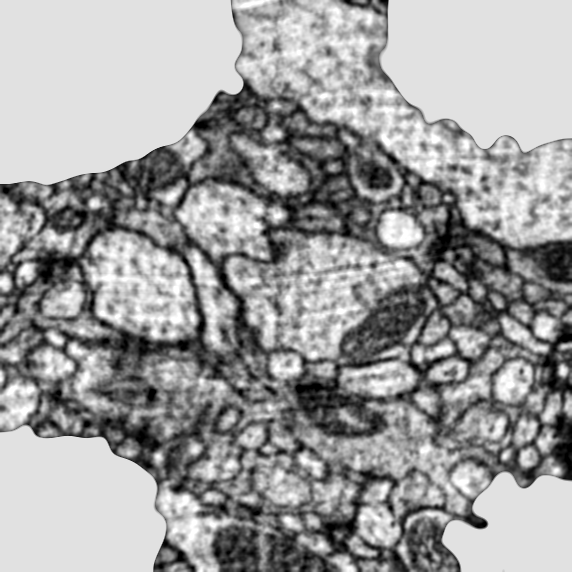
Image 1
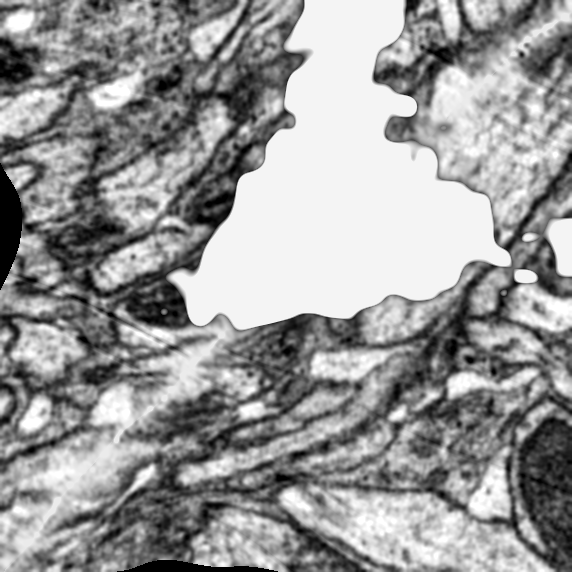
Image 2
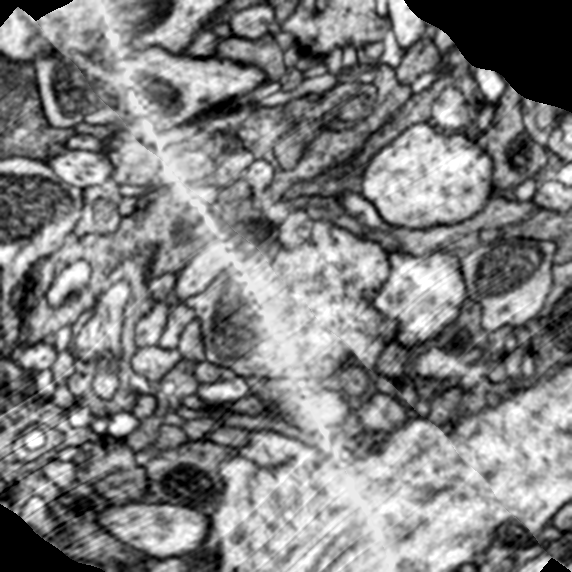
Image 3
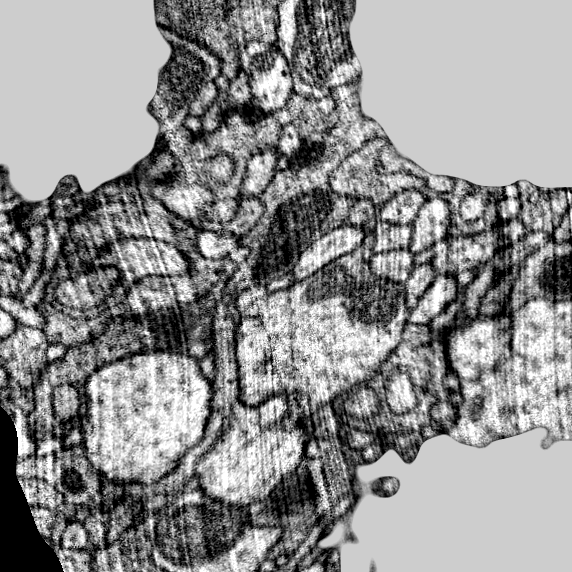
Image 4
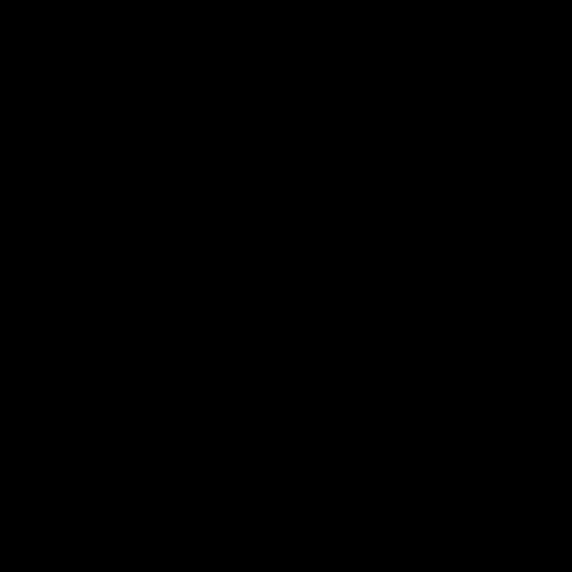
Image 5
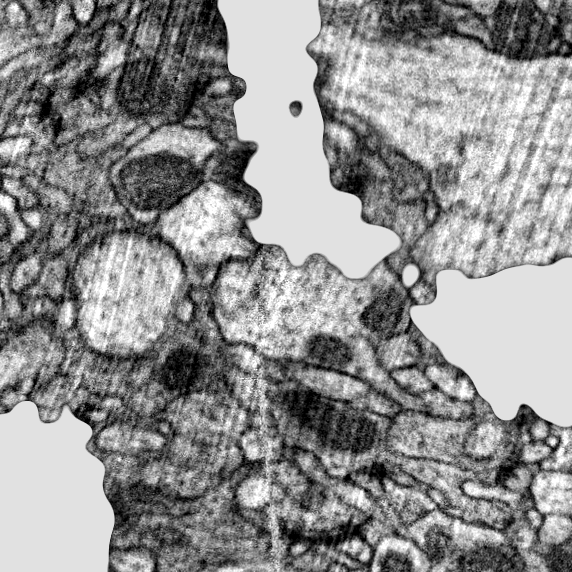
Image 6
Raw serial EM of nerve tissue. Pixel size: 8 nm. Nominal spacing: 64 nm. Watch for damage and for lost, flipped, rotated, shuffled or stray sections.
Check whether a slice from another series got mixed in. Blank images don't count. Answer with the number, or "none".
2

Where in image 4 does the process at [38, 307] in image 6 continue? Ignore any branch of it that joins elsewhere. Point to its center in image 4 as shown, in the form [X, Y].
[51, 444]

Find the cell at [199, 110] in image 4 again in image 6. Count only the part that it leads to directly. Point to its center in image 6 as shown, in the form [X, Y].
[308, 560]

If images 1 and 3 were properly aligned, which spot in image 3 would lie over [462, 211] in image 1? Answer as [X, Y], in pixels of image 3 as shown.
[301, 447]

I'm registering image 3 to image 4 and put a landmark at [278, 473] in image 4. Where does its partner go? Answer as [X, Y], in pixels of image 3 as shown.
[438, 320]

